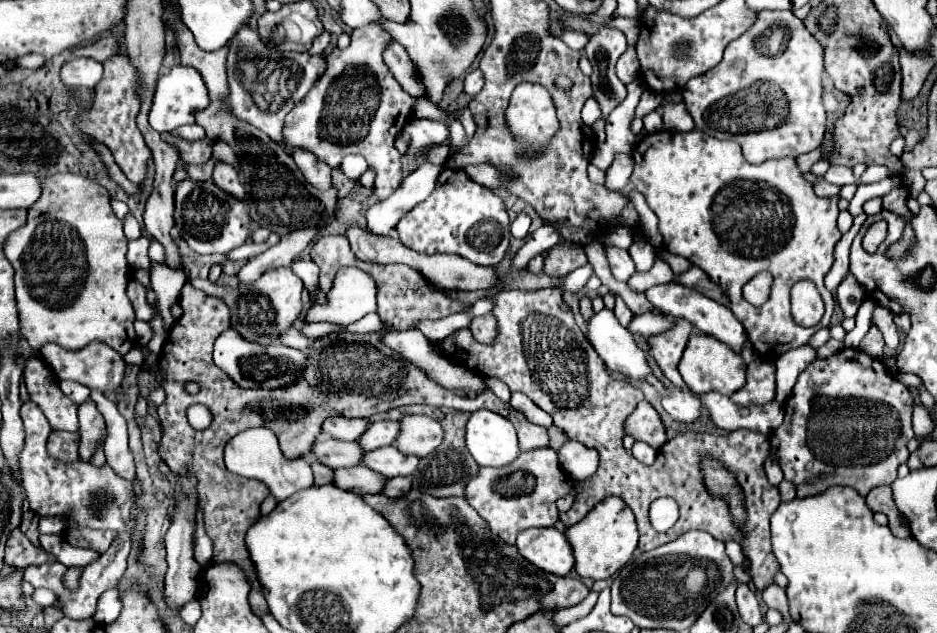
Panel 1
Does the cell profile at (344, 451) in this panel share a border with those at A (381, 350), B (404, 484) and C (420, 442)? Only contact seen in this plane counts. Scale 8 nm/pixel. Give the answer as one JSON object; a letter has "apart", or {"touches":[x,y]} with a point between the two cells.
{"A":{"touches":[315,440]},"B":"apart","C":"apart"}

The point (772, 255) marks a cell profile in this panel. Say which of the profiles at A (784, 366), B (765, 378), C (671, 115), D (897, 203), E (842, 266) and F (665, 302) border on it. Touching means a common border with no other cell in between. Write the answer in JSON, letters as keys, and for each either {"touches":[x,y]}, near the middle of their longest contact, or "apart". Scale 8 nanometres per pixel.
{"A":{"touches":[800,346]},"B":{"touches":[764,359]},"C":{"touches":[678,131]},"D":"apart","E":{"touches":[830,267]},"F":{"touches":[738,320]}}

